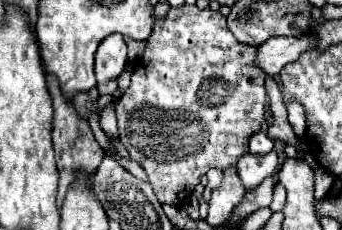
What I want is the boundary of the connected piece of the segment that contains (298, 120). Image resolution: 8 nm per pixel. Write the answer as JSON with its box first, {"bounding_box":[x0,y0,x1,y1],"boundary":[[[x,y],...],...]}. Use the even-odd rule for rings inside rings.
{"bounding_box":[285,101,305,139],"boundary":[[[295,101],[287,103],[285,107],[289,111],[289,123],[291,123],[295,135],[299,139],[303,139],[303,135],[305,135],[305,111],[303,111],[303,107],[299,103],[295,103]]]}

